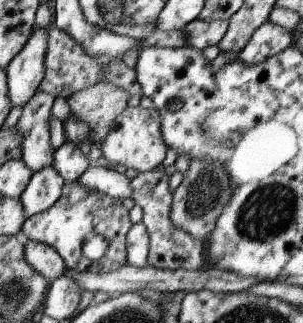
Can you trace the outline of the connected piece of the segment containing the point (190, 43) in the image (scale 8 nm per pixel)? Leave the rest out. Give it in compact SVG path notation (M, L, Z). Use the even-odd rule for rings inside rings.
M192 18L180 29L184 36L184 46L196 51L202 51L208 46L216 46L227 25L227 19L204 22L200 18Z

